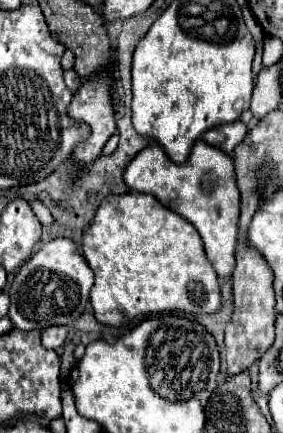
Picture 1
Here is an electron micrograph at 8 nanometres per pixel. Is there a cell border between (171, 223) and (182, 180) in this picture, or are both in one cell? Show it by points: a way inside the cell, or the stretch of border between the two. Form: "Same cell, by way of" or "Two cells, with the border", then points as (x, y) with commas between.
Two cells, with the border (130, 191), (152, 194), (161, 204), (168, 206), (179, 216), (183, 216), (185, 220), (191, 222), (201, 235), (205, 254), (210, 262)

